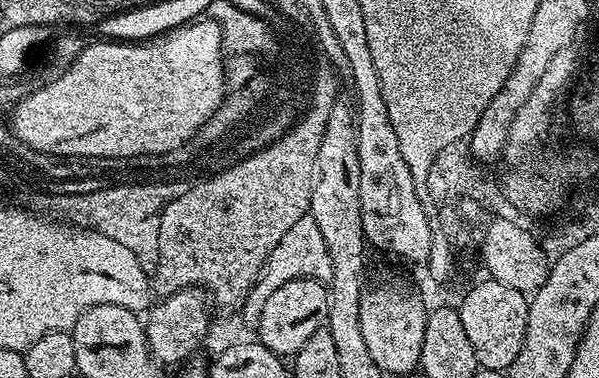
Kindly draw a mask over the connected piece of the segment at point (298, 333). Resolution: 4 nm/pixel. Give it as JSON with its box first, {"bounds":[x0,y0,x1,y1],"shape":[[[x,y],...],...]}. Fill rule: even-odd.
{"bounds":[257,278,329,358],"shape":[[[304,278],[285,282],[285,286],[269,294],[261,310],[257,321],[258,343],[276,352],[280,358],[294,357],[295,352],[301,350],[301,346],[305,346],[305,342],[313,335],[313,330],[324,327],[328,299],[329,288],[322,280]]]}

